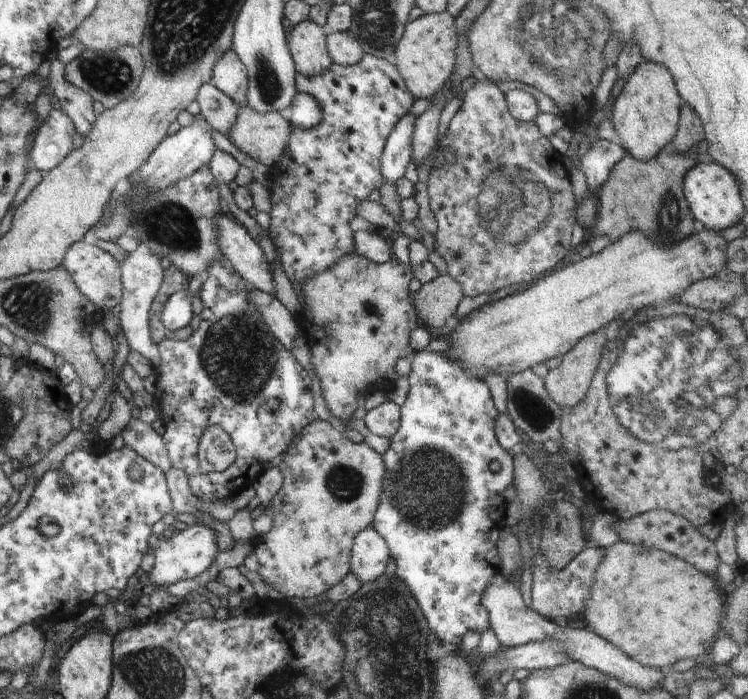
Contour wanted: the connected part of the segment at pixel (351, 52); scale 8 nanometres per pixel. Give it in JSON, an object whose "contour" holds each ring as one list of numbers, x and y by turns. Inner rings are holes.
{"contour":[[349,30,327,35,326,48,332,62,338,65,352,66,364,58,362,47]]}

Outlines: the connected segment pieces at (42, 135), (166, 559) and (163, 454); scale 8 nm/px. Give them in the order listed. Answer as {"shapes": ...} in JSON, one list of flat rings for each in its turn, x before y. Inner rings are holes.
{"shapes":[[[52,108,35,134,34,146,30,149,30,168,44,174,56,168,72,152,74,134,76,130,70,117,60,108]],[[194,523,177,534,167,534,167,537,160,541,160,546,155,549,153,568,150,573,146,574,142,586,145,589,156,588,156,586,168,587,180,580,196,579,198,576,206,575,208,568,213,566,212,562,218,552,216,534,208,526]],[[132,418,129,425,122,430,121,435,124,444,136,454,154,464,156,468,160,468,164,473,170,470,172,466,163,438,150,424,138,418]]]}

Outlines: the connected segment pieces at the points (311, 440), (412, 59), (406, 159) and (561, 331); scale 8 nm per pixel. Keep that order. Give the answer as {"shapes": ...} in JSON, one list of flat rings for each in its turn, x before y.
{"shapes":[[[320,418,314,419,308,426,305,426,298,434,298,440,294,442,294,446,290,447,284,454,284,460,280,462,279,468,283,476,282,488,272,497,270,509,272,517,272,527,266,534,260,534,253,537,252,542,256,558,258,558,257,572,262,576,262,580,266,582,268,588,278,590,283,598,291,596,298,596,300,598,310,598,320,596,335,584,338,584,350,570,350,557,352,550,352,543,356,534,361,533,362,530,372,526,374,520,374,513,380,504,380,490,382,490,382,482,386,474,386,466,384,466,384,458,372,449,365,441,355,443,350,441,344,432,333,428,328,421,323,421]],[[447,11,424,13,420,18,408,21,402,38,396,45,395,67,398,69,406,88,416,99,432,98,438,92,447,90,455,67,455,50,458,32,455,17]],[[411,110,404,115,385,142,380,155,380,172,385,182,395,183,404,177,406,166,413,160,412,139,416,115]],[[708,228,695,231,678,246,670,246,670,248,656,246,640,230,628,232,588,258,572,264,565,262,524,291,472,310,452,332,450,348,445,353,448,358,458,359,460,366,466,368,468,374,478,380,483,380,488,374,512,376,512,374,531,369,537,364,544,364,551,358,560,359,574,348,581,338,589,336,592,332,603,330,609,323,625,316,626,310,636,312,645,307,652,307,656,302,668,303,678,298,695,282,703,278,719,276,726,264,728,243,720,233]]]}

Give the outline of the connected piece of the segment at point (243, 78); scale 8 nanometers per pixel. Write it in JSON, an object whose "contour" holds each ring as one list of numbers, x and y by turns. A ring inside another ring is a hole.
{"contour":[[233,49,227,50,214,65,211,82,239,107,247,104,248,76,246,66]]}

